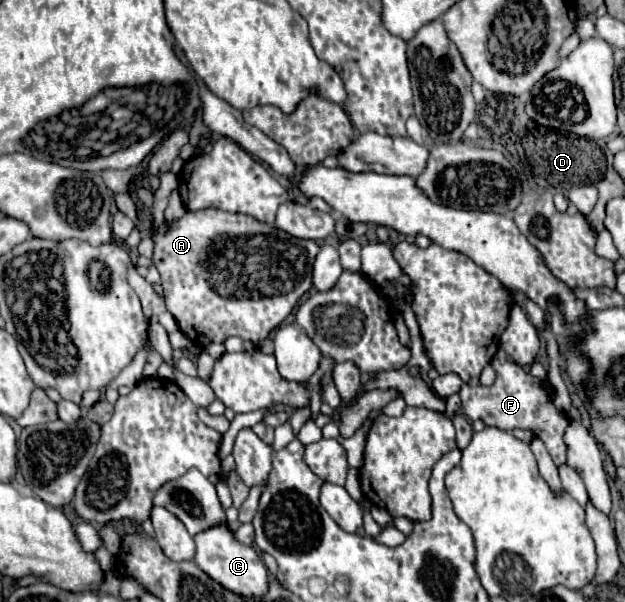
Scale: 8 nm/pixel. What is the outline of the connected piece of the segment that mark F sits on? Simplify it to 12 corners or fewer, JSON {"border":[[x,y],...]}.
{"border":[[504,350],[492,386],[462,384],[470,420],[538,430],[556,466],[566,462],[560,414],[542,378]]}

